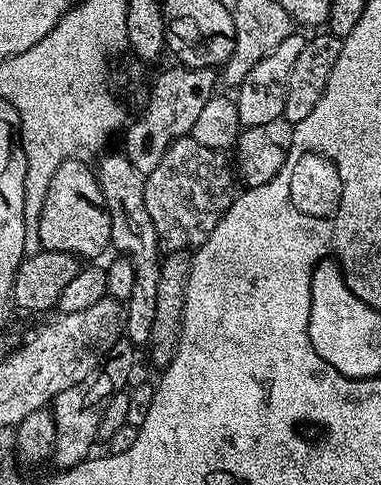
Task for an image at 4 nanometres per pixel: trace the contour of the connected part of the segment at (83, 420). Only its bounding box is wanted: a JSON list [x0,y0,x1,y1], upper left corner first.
[52,342,136,469]

